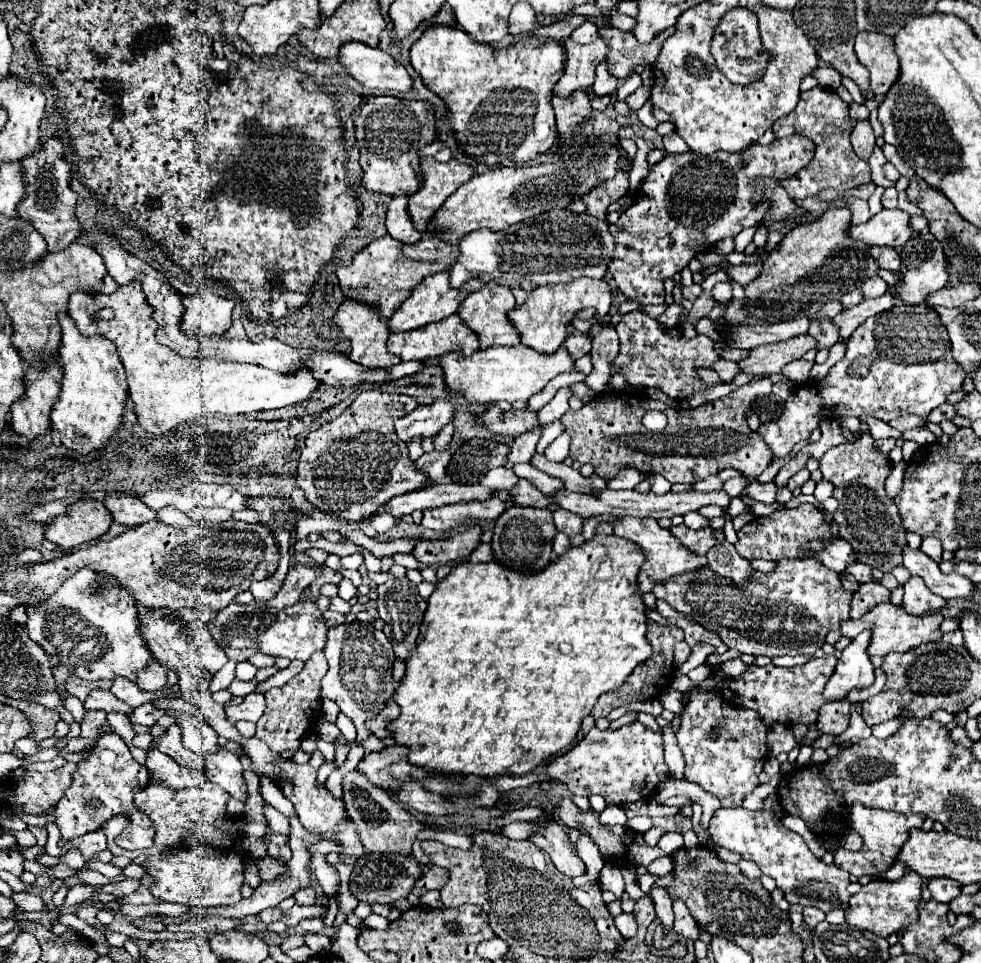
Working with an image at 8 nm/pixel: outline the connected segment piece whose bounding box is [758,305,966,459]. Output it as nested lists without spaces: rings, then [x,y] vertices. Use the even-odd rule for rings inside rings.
[[[894,305],[876,317],[868,317],[868,321],[852,333],[846,343],[846,355],[822,381],[816,381],[818,393],[812,395],[808,383],[794,387],[784,401],[782,415],[776,421],[760,425],[758,433],[774,459],[784,459],[798,441],[808,439],[820,425],[820,419],[874,415],[888,423],[900,415],[928,415],[942,405],[950,393],[960,389],[964,377],[964,369],[952,357],[950,339],[938,313],[926,305]],[[892,353],[898,355],[894,361]]]

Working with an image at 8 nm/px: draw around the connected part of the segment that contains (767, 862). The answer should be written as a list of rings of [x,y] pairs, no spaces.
[[[778,803],[762,811],[748,811],[744,807],[738,809],[720,807],[714,811],[710,819],[710,833],[718,847],[740,853],[742,859],[754,861],[764,875],[770,875],[778,883],[778,889],[784,891],[788,903],[798,903],[802,907],[818,907],[824,913],[836,907],[846,909],[850,899],[846,891],[850,883],[848,873],[838,869],[836,865],[826,865],[818,857],[814,857],[804,839],[782,825],[784,815],[786,811],[780,809]]]

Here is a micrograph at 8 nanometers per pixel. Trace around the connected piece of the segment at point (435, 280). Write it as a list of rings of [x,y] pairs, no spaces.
[[[436,273],[426,277],[420,285],[416,285],[410,293],[410,297],[396,309],[396,313],[390,317],[388,321],[388,329],[390,333],[404,333],[404,331],[412,331],[418,327],[424,327],[428,323],[436,323],[442,321],[446,317],[450,317],[452,313],[456,313],[456,309],[460,307],[460,303],[464,301],[464,297],[476,289],[480,289],[480,281],[468,281],[464,283],[460,289],[452,289],[448,285],[448,273]]]

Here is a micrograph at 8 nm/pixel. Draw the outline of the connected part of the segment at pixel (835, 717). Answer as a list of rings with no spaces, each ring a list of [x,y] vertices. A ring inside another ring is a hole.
[[[830,701],[824,703],[818,711],[816,727],[820,733],[840,735],[848,729],[850,723],[850,701]]]

